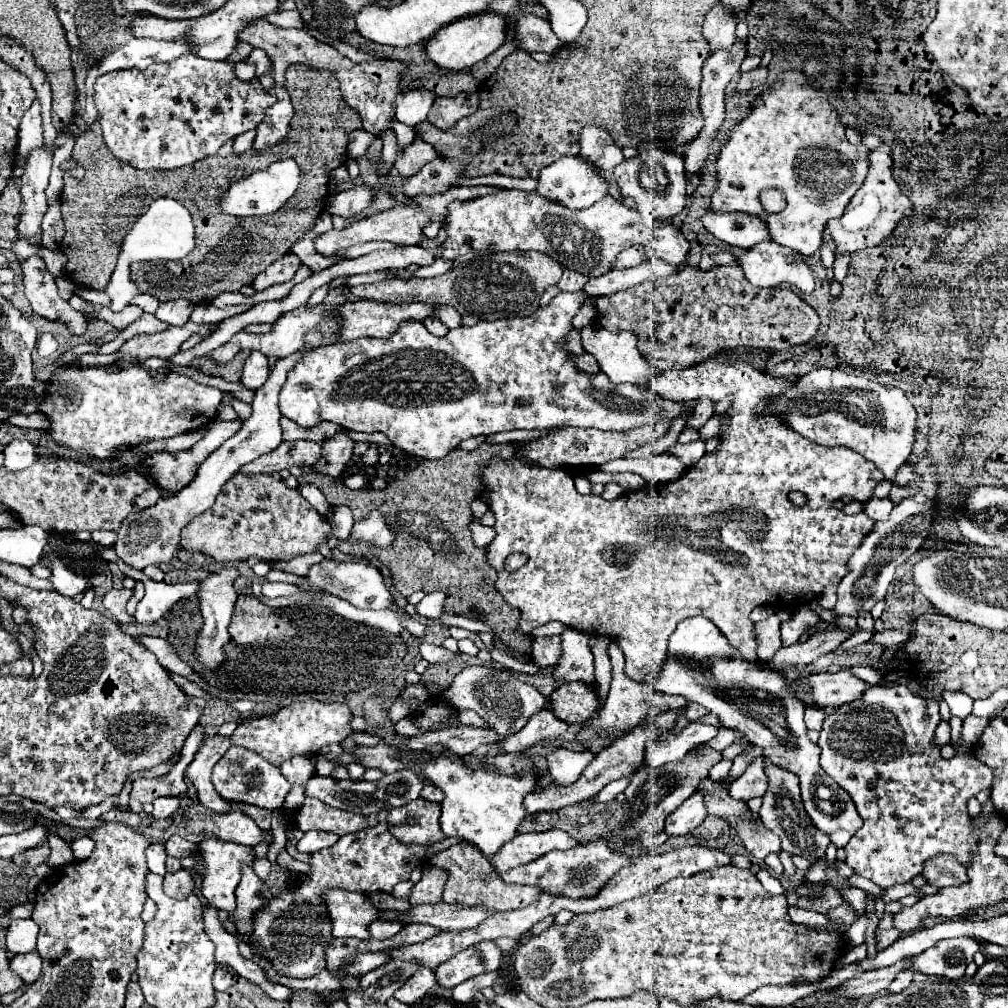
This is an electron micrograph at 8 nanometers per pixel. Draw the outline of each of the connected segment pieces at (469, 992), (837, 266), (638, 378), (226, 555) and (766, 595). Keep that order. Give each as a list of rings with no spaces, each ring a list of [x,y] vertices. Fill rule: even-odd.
[[[491,971],[491,973],[485,973],[485,975],[479,975],[479,977],[473,977],[473,979],[465,981],[465,983],[461,983],[461,985],[457,985],[457,987],[453,989],[453,999],[455,999],[457,1003],[467,1003],[467,1001],[475,999],[475,993],[481,991],[483,987],[493,985],[495,979],[497,979],[497,975],[499,975],[497,971]]]
[[[849,253],[836,255],[834,265],[833,265],[833,270],[834,270],[834,278],[839,283],[841,283],[843,279],[846,277],[849,263],[850,263]]]
[[[591,325],[587,329],[583,329],[581,333],[581,345],[587,353],[591,353],[599,367],[601,367],[601,373],[605,373],[609,377],[611,383],[633,383],[633,385],[641,385],[641,383],[647,383],[655,371],[653,367],[639,355],[637,351],[637,337],[633,333],[627,333],[627,331],[621,331],[621,333],[611,333],[599,325]]]
[[[235,473],[223,487],[215,503],[201,515],[193,517],[189,525],[181,531],[181,547],[187,551],[197,551],[213,557],[219,563],[247,561],[249,557],[261,557],[269,563],[273,561],[289,561],[297,555],[305,555],[317,549],[319,543],[327,541],[331,531],[329,521],[323,521],[321,515],[303,499],[297,489],[289,489],[281,479],[277,481],[273,475],[247,475]]]
[[[707,359],[695,367],[689,367],[689,369],[683,369],[683,371],[661,371],[659,375],[655,375],[655,379],[651,381],[651,389],[655,393],[659,393],[659,396],[664,399],[675,399],[675,401],[692,401],[702,397],[711,397],[723,399],[729,396],[733,397],[733,405],[729,407],[731,409],[731,417],[729,421],[723,423],[723,441],[719,443],[719,449],[715,453],[705,453],[697,465],[689,467],[677,481],[671,481],[671,483],[665,483],[665,485],[659,485],[659,487],[643,487],[639,491],[631,491],[631,493],[623,493],[621,497],[613,499],[613,501],[605,501],[603,497],[595,497],[595,495],[581,495],[575,491],[575,485],[573,485],[573,477],[569,473],[565,473],[563,469],[547,469],[547,467],[541,467],[525,457],[519,457],[519,455],[513,455],[511,459],[503,461],[499,457],[493,457],[487,461],[483,473],[481,473],[481,481],[487,485],[487,495],[489,495],[489,509],[493,511],[497,523],[495,523],[495,531],[497,531],[497,537],[493,539],[493,543],[487,547],[487,561],[493,563],[495,571],[497,571],[497,581],[495,581],[495,589],[503,595],[503,599],[521,611],[521,631],[525,631],[527,635],[539,627],[539,625],[545,625],[549,621],[563,621],[567,627],[571,629],[577,629],[577,631],[583,631],[587,635],[607,635],[607,637],[613,637],[617,639],[619,637],[619,649],[623,651],[625,655],[625,673],[627,677],[639,681],[639,683],[645,683],[645,677],[653,671],[661,671],[661,665],[665,663],[665,657],[667,657],[667,639],[669,635],[675,631],[677,623],[683,621],[685,617],[693,617],[693,615],[703,615],[707,619],[711,619],[719,629],[721,633],[725,633],[725,637],[729,639],[729,643],[739,649],[747,659],[755,659],[757,657],[757,641],[755,641],[755,635],[753,635],[753,623],[749,619],[749,613],[755,609],[755,605],[777,605],[783,609],[789,607],[789,601],[791,601],[791,607],[793,609],[799,609],[801,605],[807,603],[807,597],[809,601],[815,601],[819,599],[821,591],[825,585],[829,583],[839,583],[845,573],[849,571],[847,569],[847,559],[849,555],[853,553],[853,549],[857,545],[861,545],[863,537],[873,529],[873,519],[869,519],[865,513],[857,513],[857,515],[845,515],[843,511],[839,509],[833,509],[833,503],[845,495],[851,495],[855,501],[867,501],[869,499],[869,491],[875,489],[875,485],[879,481],[883,481],[883,473],[877,471],[877,467],[863,459],[859,453],[853,453],[849,451],[847,447],[821,447],[797,433],[793,433],[781,419],[773,417],[773,415],[755,415],[755,407],[759,403],[763,403],[765,399],[773,397],[773,395],[779,395],[783,391],[787,391],[793,383],[787,381],[787,379],[771,379],[769,375],[753,369],[751,365],[743,363],[743,361],[721,361],[721,359]],[[791,491],[801,491],[807,501],[803,505],[793,505],[789,501],[789,493]],[[511,553],[525,553],[529,559],[523,567],[519,567],[515,573],[509,573],[505,569],[505,559],[511,555]],[[603,555],[617,555],[617,563],[609,563],[605,561]]]

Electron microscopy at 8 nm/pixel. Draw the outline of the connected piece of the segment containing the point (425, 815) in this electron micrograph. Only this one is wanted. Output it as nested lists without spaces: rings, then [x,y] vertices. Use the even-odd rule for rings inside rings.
[[[425,799],[411,801],[409,805],[403,805],[401,809],[389,809],[379,813],[379,821],[387,821],[389,833],[397,837],[401,843],[415,843],[415,845],[435,845],[437,841],[443,841],[445,835],[439,827],[439,803],[429,803]],[[413,815],[417,819],[415,825],[405,825],[405,819]]]

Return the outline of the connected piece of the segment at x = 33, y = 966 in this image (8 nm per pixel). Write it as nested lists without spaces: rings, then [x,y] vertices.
[[[29,951],[11,959],[11,971],[17,973],[25,983],[35,983],[41,975],[41,963],[41,955],[37,951]]]

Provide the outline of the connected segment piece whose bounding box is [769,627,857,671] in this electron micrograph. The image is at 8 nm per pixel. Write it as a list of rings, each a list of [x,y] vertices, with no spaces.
[[[837,627],[837,629],[829,629],[829,633],[817,633],[817,635],[809,637],[809,639],[803,641],[803,643],[795,643],[795,645],[791,645],[791,647],[781,647],[769,663],[771,663],[777,671],[781,671],[785,665],[791,665],[791,663],[795,663],[795,665],[801,665],[801,663],[813,663],[813,661],[817,661],[821,655],[825,655],[825,653],[829,653],[829,651],[835,651],[835,649],[837,649],[843,641],[847,641],[855,631],[857,631],[857,629],[847,631],[847,629]]]

